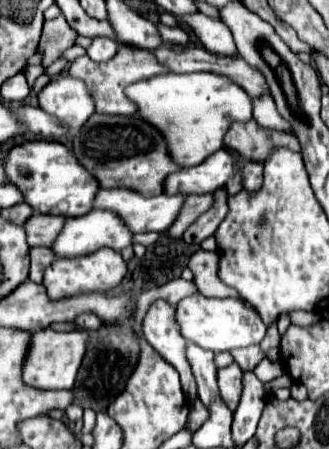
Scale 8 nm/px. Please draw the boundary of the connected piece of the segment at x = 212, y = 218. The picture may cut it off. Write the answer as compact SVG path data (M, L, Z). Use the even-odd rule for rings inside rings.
M221 188L221 190L217 190L217 200L213 204L213 210L207 210L205 214L201 214L201 218L197 218L185 230L183 240L187 244L201 244L205 238L215 234L217 226L223 222L225 216L227 216L227 192L225 192L225 188Z

